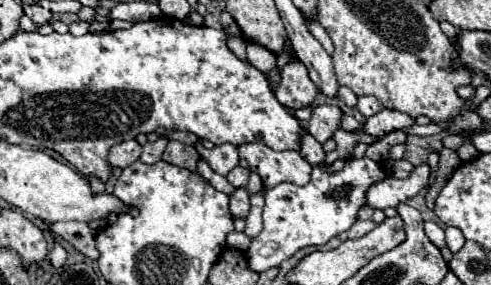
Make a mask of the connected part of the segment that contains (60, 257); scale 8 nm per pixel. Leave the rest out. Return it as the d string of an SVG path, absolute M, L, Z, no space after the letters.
M55 241L54 246L49 254L49 259L53 267L56 269L62 267L67 259L67 252L64 248L60 248L60 244Z

